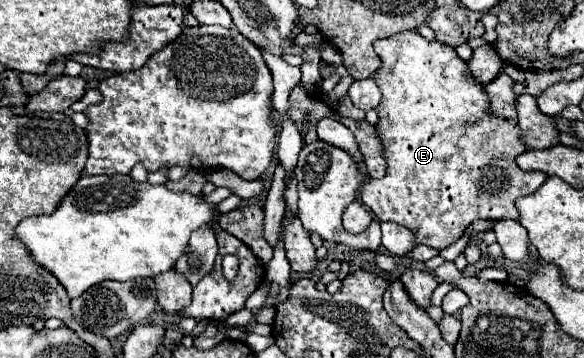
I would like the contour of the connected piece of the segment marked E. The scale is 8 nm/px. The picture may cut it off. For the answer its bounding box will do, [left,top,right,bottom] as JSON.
[360,32,548,248]

